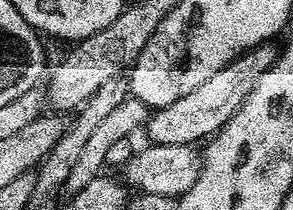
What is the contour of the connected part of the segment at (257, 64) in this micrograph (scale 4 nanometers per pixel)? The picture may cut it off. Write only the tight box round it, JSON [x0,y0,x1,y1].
[145,44,277,146]

